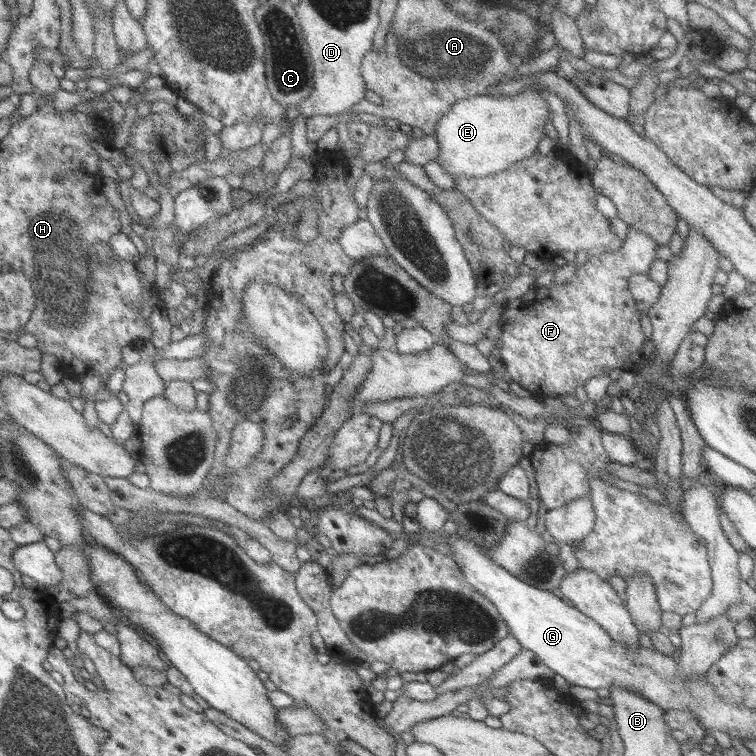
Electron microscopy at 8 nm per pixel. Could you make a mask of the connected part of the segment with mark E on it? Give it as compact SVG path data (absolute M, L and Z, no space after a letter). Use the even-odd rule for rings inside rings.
M525 88L511 97L483 94L453 102L432 131L437 140L434 161L451 179L479 179L505 171L510 164L527 158L545 136L543 126L549 120L542 97L535 90Z

